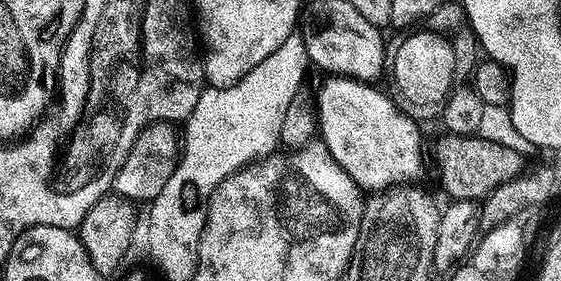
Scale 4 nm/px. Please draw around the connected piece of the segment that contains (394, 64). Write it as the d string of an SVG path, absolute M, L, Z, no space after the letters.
M417 27L412 30L413 37L403 38L394 49L392 46L391 56L387 61L387 73L388 76L393 76L393 85L398 93L396 96L406 106L407 104L440 106L449 96L455 85L453 76L457 73L457 52L465 41L464 32L466 33L466 30L461 27L454 29Z

